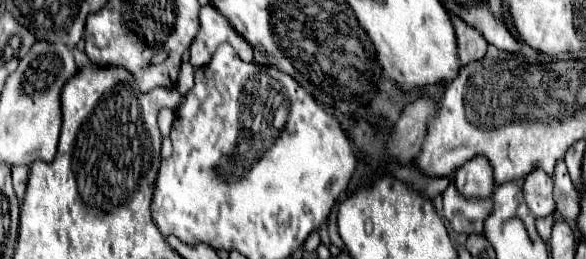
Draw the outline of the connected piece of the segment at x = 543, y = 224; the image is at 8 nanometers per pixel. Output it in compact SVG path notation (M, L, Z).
M547 216L547 218L537 218L537 232L539 232L539 236L541 236L545 242L549 242L553 222L555 222L555 218L553 218L553 216Z

